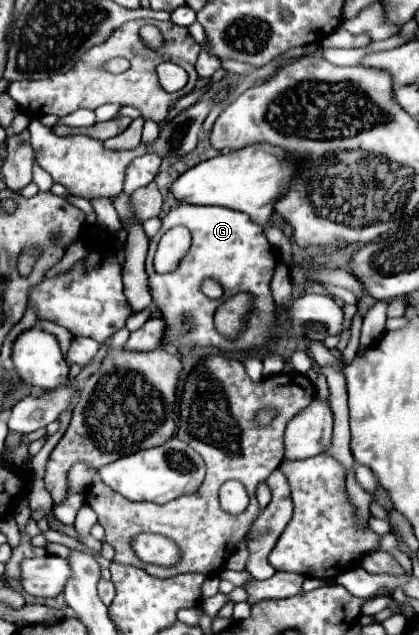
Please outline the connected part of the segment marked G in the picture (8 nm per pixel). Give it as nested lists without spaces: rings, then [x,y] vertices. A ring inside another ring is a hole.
[[[182,204],[170,210],[168,216],[162,220],[162,228],[150,240],[150,250],[146,258],[150,292],[168,324],[168,334],[166,334],[164,344],[168,348],[178,350],[180,354],[186,354],[194,346],[214,346],[222,352],[252,350],[258,346],[266,346],[266,342],[272,336],[270,328],[276,322],[274,300],[270,294],[270,280],[272,280],[272,272],[276,266],[276,258],[278,258],[278,252],[268,244],[262,228],[250,222],[250,218],[242,212],[234,212],[230,208],[220,208],[220,206],[216,208],[216,206],[188,206],[188,204]],[[180,224],[192,232],[190,250],[194,250],[194,256],[188,250],[186,252],[188,256],[180,260],[176,270],[172,270],[170,274],[158,274],[152,266],[156,244],[166,230],[180,226]],[[206,278],[214,278],[216,282],[220,282],[220,286],[224,288],[222,298],[212,300],[202,292],[200,286]],[[240,292],[252,294],[254,302],[248,314],[248,324],[244,326],[242,334],[238,334],[236,340],[228,340],[216,330],[214,312],[222,302],[226,302],[228,298]],[[178,310],[182,310],[182,314],[178,314]]]

